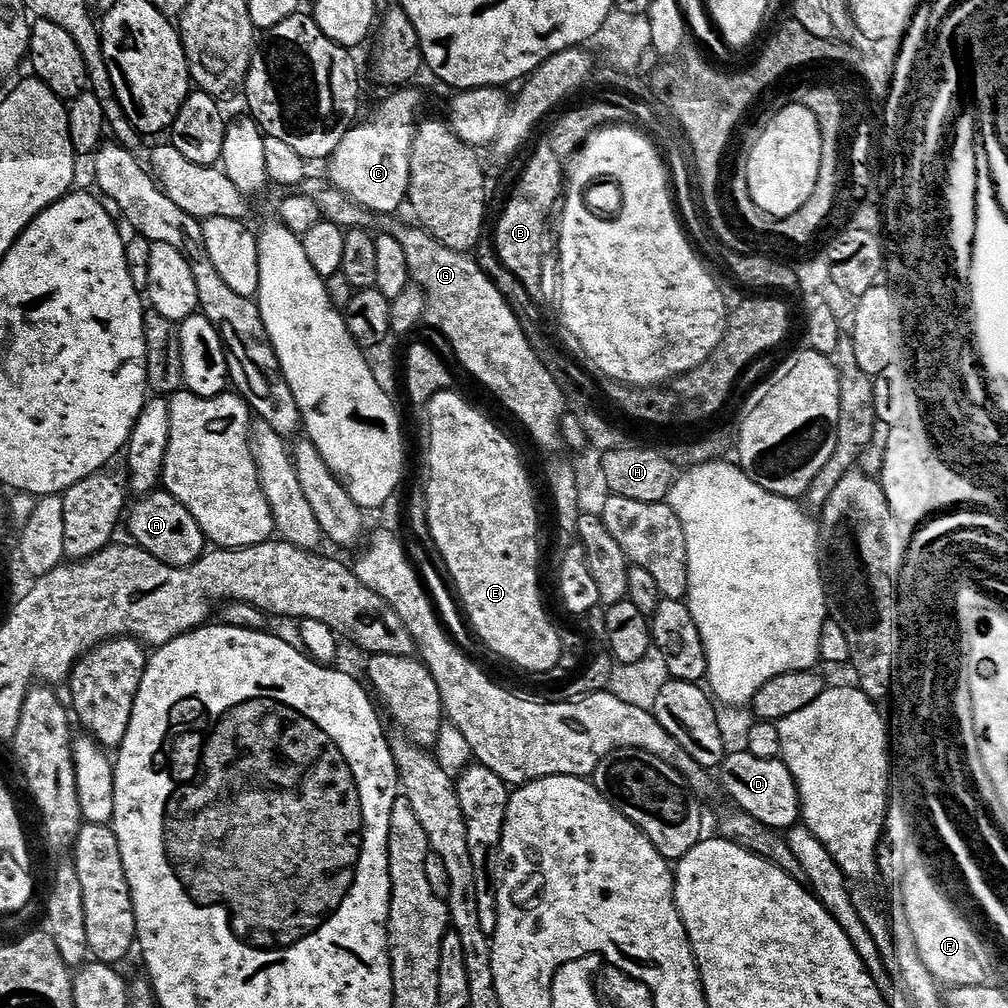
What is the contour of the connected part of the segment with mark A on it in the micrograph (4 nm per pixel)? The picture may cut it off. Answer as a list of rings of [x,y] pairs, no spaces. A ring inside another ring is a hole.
[[[153,490],[141,495],[140,500],[133,508],[126,512],[128,532],[131,543],[136,547],[146,550],[158,562],[175,568],[186,568],[200,559],[206,551],[206,537],[202,526],[190,514],[186,506],[182,506],[167,490]],[[205,544],[205,545],[204,545]]]

